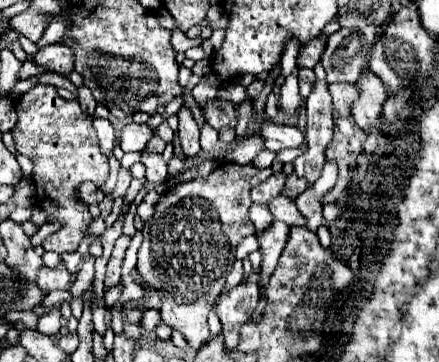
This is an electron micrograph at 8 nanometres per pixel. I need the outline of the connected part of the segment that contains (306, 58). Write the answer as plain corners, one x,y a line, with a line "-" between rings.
315,38
309,44
301,46
299,54
297,54
297,66
301,66
301,68
313,68
319,62
323,50
325,50
325,40
323,38

